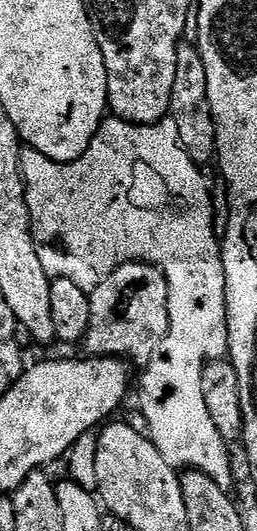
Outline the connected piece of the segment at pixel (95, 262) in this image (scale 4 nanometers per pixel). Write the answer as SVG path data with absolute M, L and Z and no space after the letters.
M116 115L103 119L98 128L98 132L92 138L88 150L78 160L73 160L70 164L58 164L55 160L49 160L40 150L26 146L22 150L22 176L26 180L26 201L30 211L30 223L34 229L34 241L38 243L38 253L44 262L44 270L52 278L68 278L80 286L80 290L93 292L104 278L108 278L120 266L141 262L153 264L164 274L168 282L168 306L172 317L172 327L165 345L164 354L150 361L146 372L142 376L142 416L150 423L148 435L150 441L160 450L164 462L176 470L193 470L208 474L217 484L229 485L230 480L230 452L228 441L222 437L220 430L216 430L216 422L212 422L210 407L206 401L206 391L204 382L206 381L206 370L208 365L221 360L230 350L230 330L229 317L226 309L226 274L224 262L222 261L222 246L220 239L213 230L214 220L214 198L211 185L206 185L206 180L202 177L203 169L194 163L192 157L186 153L184 146L180 142L180 130L176 130L176 122L173 118L159 120L157 124L133 124L127 120L122 120Z

